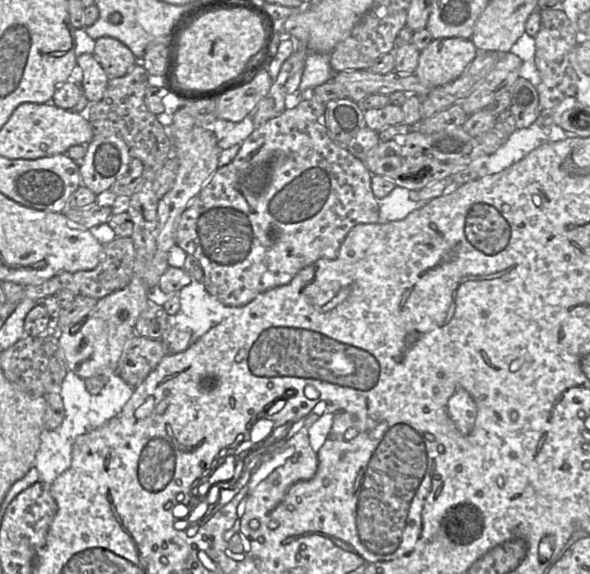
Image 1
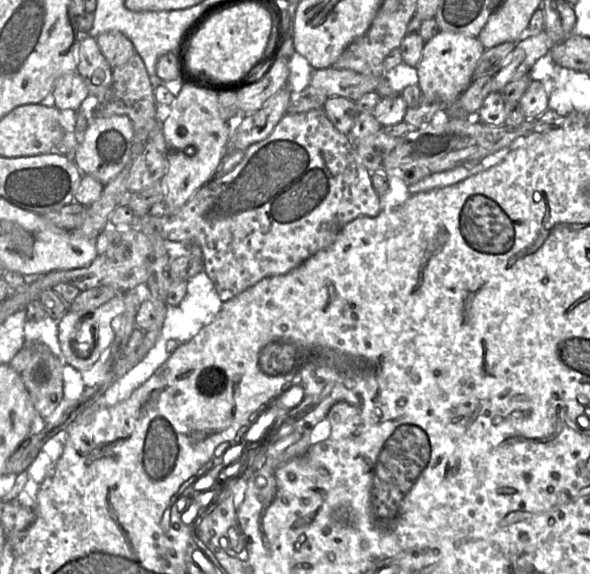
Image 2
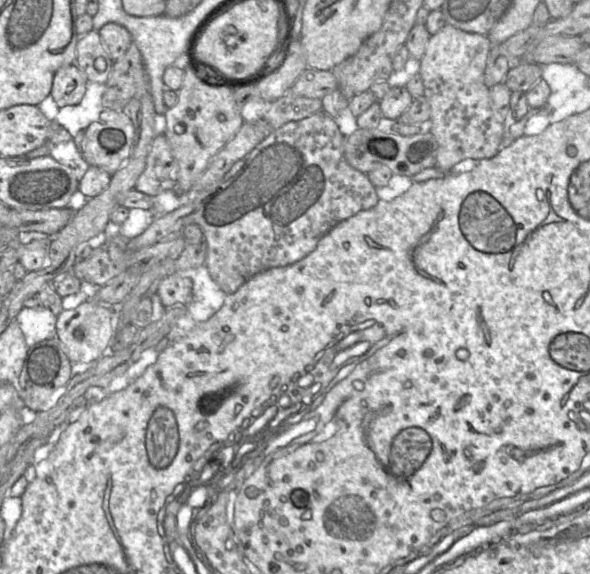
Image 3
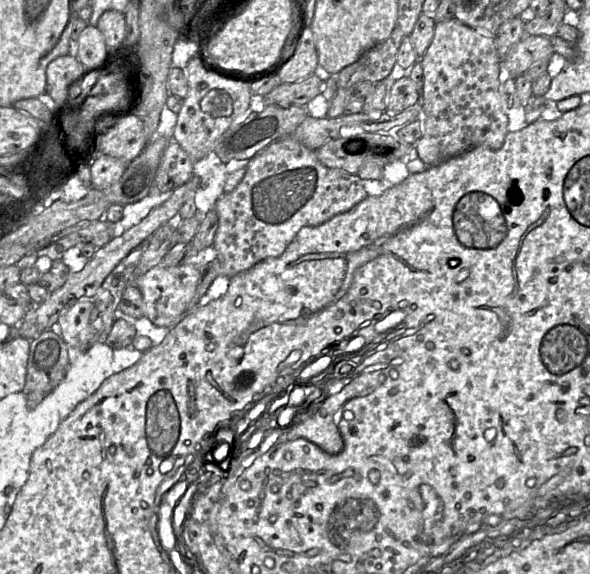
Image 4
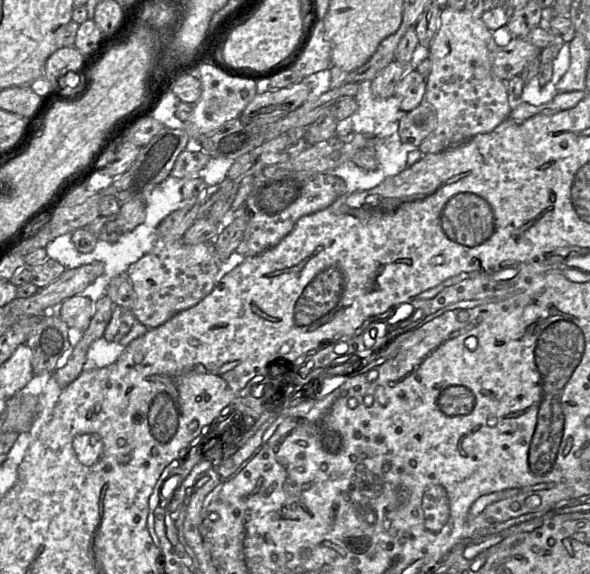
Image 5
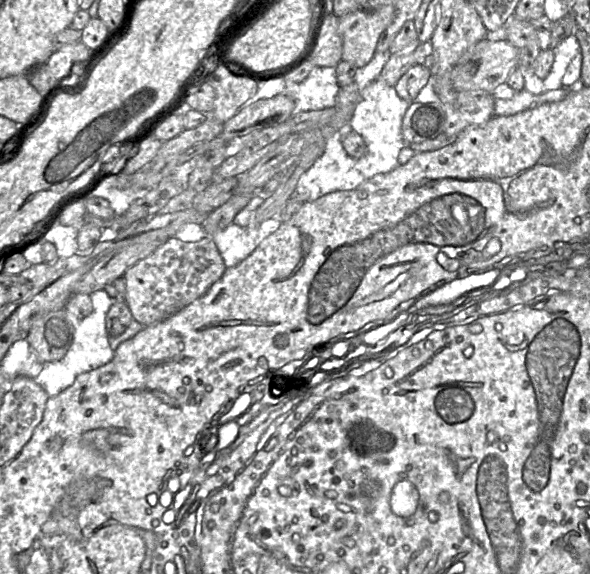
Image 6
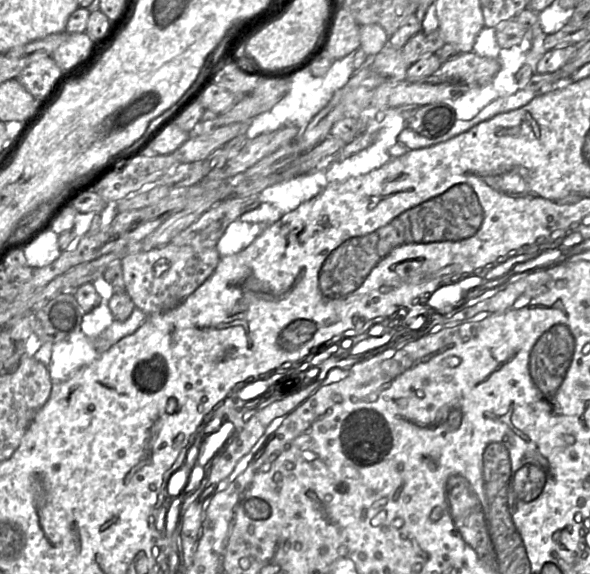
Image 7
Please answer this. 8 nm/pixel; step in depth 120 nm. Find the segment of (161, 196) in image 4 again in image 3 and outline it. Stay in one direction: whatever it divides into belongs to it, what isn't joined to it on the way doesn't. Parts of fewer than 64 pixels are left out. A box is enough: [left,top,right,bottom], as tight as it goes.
[86,209,154,250]

